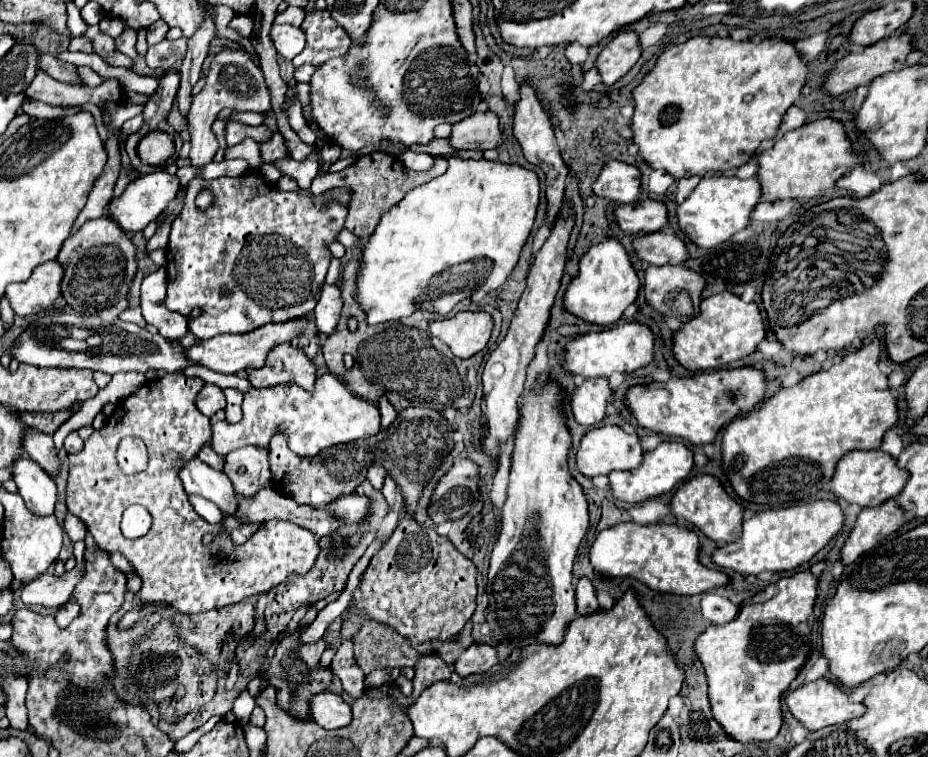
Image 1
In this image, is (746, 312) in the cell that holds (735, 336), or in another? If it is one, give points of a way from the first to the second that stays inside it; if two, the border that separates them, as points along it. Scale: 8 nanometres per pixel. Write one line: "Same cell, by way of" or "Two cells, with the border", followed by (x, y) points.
Same cell, by way of (737, 324)

